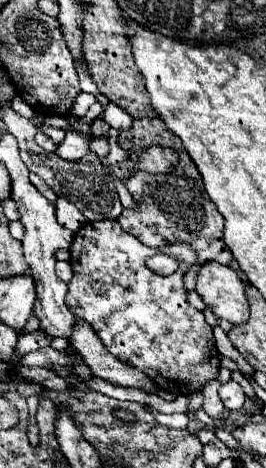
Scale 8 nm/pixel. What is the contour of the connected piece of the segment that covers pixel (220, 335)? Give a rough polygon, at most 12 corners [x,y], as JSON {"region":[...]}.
{"region":[[213,328],[219,354],[245,364],[241,354],[229,342],[225,330]]}

